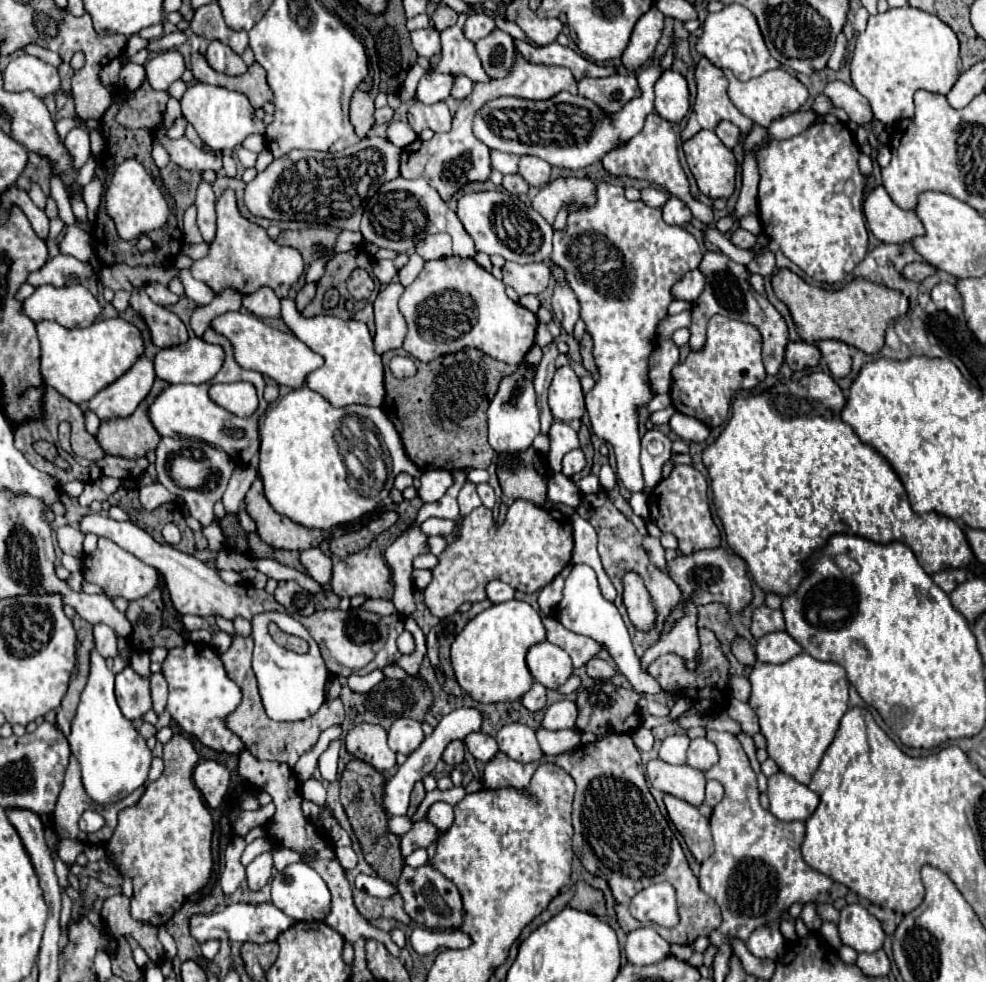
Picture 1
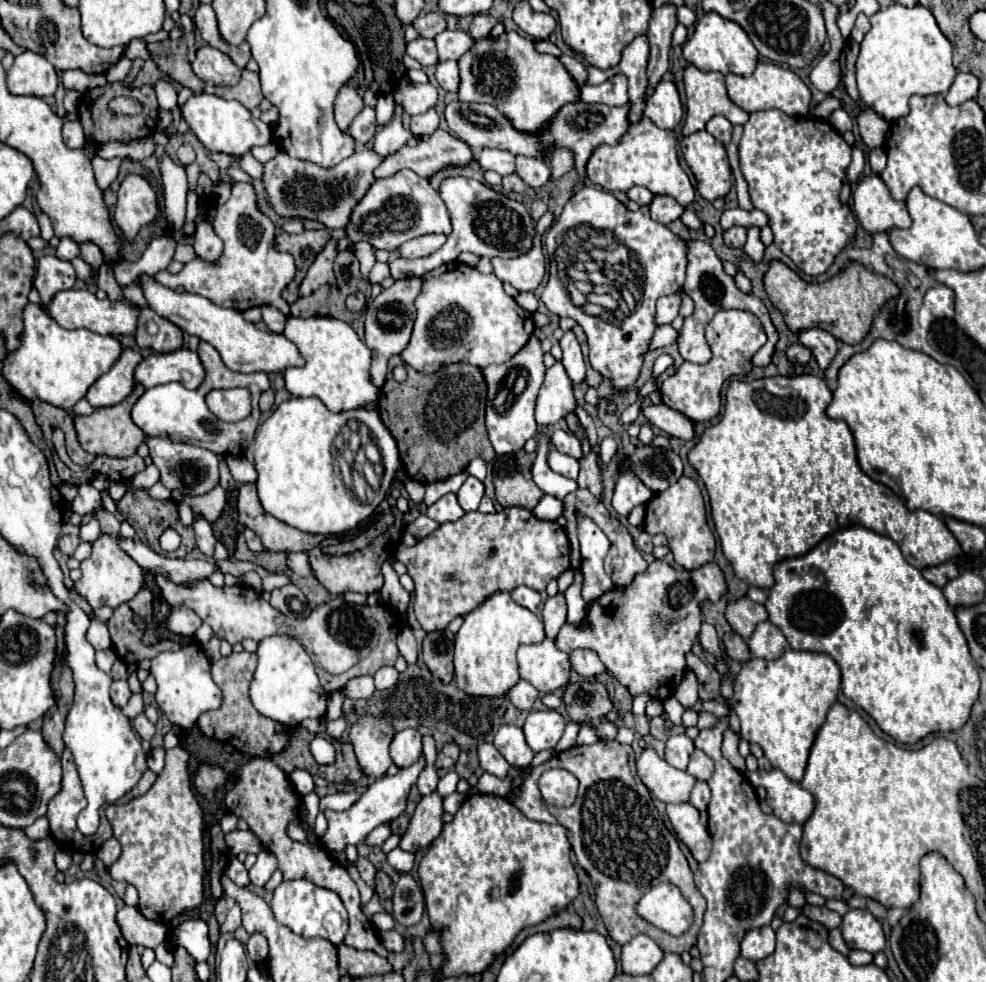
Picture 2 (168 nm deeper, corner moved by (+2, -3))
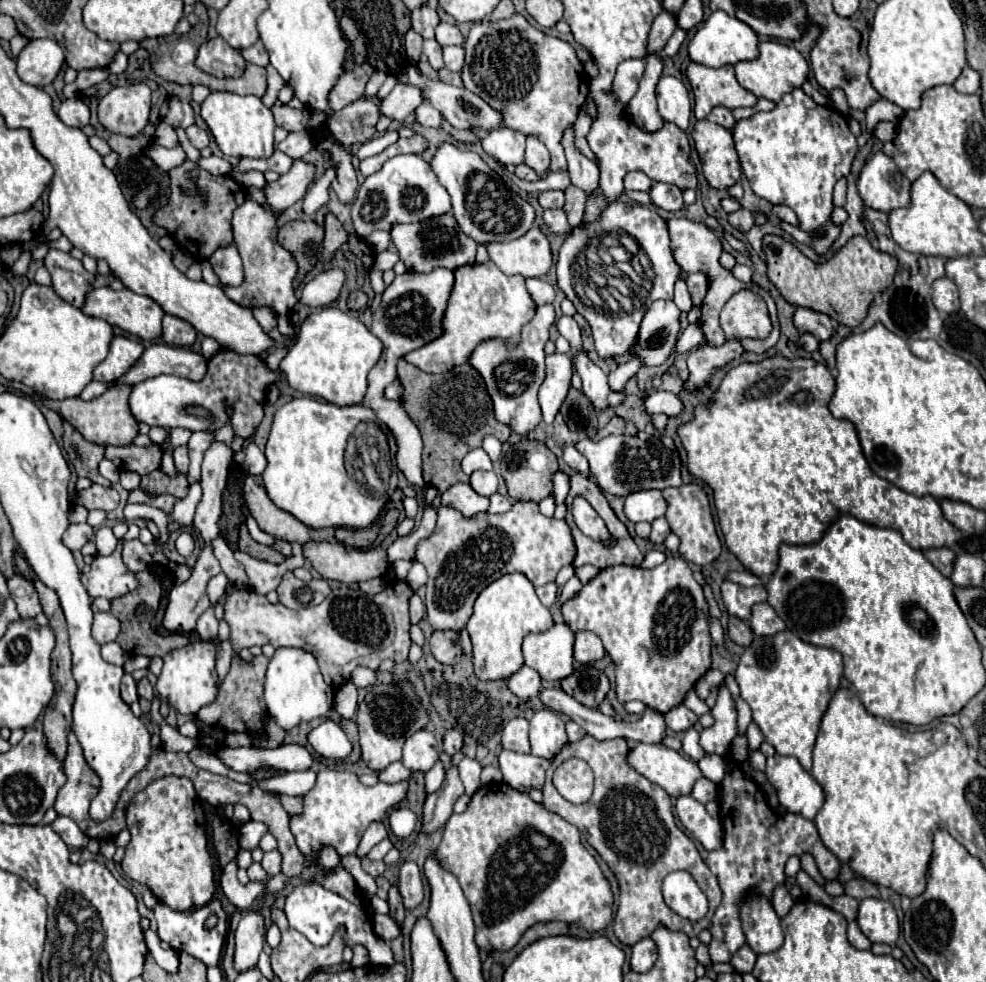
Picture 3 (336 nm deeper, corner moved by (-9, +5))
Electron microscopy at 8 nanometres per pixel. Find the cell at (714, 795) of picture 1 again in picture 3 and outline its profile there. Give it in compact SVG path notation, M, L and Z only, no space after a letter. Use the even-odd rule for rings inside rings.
M699 778L699 780L695 782L693 790L691 790L691 796L693 796L695 800L699 800L701 804L707 804L709 800L715 798L715 790L717 790L717 786L715 786L711 780Z

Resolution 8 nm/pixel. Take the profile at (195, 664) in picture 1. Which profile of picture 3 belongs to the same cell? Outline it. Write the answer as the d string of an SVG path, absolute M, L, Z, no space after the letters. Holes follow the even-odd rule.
M193 642L179 650L169 652L163 658L163 670L155 684L155 690L163 700L167 700L181 714L195 714L201 706L213 702L217 698L217 672L215 672L215 656L217 648L211 642Z

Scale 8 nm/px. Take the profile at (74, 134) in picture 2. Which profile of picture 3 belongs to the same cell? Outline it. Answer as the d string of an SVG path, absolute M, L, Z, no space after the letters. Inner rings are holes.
M77 98L63 100L61 108L57 110L57 116L61 118L63 124L73 128L83 128L85 124L89 124L89 108Z

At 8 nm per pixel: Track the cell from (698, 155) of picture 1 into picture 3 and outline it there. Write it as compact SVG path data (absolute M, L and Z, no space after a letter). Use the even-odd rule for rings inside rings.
M697 120L691 136L701 160L703 176L713 188L725 190L739 182L741 166L731 130L709 120Z

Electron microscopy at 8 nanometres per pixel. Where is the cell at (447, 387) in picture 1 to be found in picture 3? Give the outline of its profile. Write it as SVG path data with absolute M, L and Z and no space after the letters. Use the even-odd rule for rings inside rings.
M401 358L397 376L405 386L401 404L421 430L425 442L423 480L427 486L445 492L455 482L469 482L469 476L461 470L461 460L467 452L481 446L483 436L493 434L501 442L507 442L511 430L505 424L497 422L493 414L493 402L485 390L485 382L471 364L455 366L445 374L425 374Z

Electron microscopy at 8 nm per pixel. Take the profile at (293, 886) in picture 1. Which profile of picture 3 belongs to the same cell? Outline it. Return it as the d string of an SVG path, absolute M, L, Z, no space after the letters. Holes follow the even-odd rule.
M303 884L303 886L297 886L289 896L287 896L287 902L285 902L285 916L289 920L289 924L301 932L311 944L315 946L325 946L333 932L337 930L337 926L345 926L347 928L347 934L345 934L345 940L347 940L347 946L355 946L355 944L363 944L369 952L369 960L373 966L391 966L395 964L393 960L393 952L391 948L387 946L385 940L381 940L375 932L373 932L373 924L369 922L369 918L365 916L365 912L351 904L349 900L341 898L339 894L323 888L321 884Z

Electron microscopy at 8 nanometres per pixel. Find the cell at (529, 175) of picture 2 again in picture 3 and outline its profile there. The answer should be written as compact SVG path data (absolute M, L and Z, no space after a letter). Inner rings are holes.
M527 136L527 150L525 150L525 164L533 168L537 174L549 168L549 150L541 144L535 136Z

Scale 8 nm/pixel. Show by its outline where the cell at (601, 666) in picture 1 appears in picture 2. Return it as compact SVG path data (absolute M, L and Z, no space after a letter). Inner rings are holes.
M574 650L570 654L570 664L584 678L592 678L592 676L606 672L604 664L600 662L600 658L592 650Z

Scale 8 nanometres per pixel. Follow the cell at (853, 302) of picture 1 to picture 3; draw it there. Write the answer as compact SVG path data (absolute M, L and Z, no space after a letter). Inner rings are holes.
M771 234L763 236L763 252L767 276L787 302L823 312L845 326L857 326L867 316L873 296L891 284L899 266L893 256L875 250L863 236L853 236L825 264L813 264L791 242Z

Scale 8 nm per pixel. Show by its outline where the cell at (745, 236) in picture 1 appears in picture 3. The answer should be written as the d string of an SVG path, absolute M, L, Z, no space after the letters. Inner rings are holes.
M739 208L739 210L735 210L735 212L729 214L729 224L733 228L741 230L741 232L749 232L751 226L755 224L755 218L753 218L753 214L747 208Z

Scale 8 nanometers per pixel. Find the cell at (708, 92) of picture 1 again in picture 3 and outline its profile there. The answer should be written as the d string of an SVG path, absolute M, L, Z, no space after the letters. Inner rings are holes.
M691 62L687 66L687 78L695 96L695 118L703 120L711 108L725 106L729 110L739 106L755 106L757 96L745 90L733 72L733 66L709 68L703 64Z

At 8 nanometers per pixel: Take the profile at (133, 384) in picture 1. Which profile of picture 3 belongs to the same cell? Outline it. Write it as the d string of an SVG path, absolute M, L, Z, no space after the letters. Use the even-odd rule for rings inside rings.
M113 336L107 358L95 366L93 380L111 382L123 376L143 354L143 346L137 340L129 340L125 336Z

